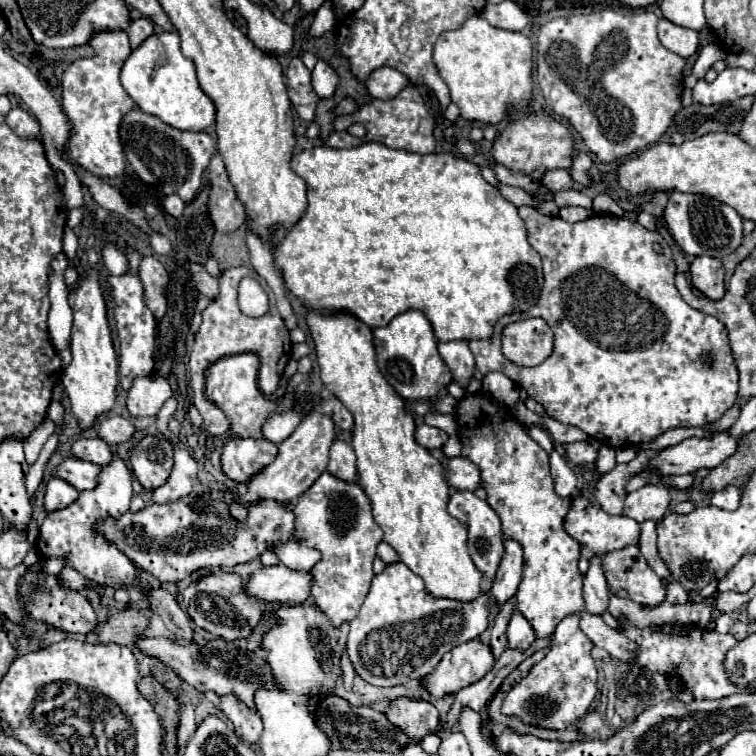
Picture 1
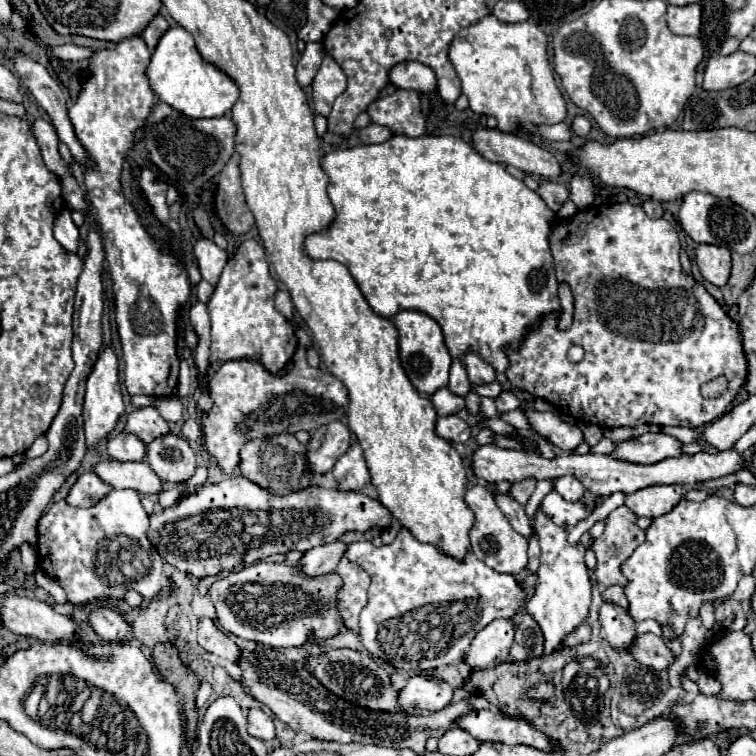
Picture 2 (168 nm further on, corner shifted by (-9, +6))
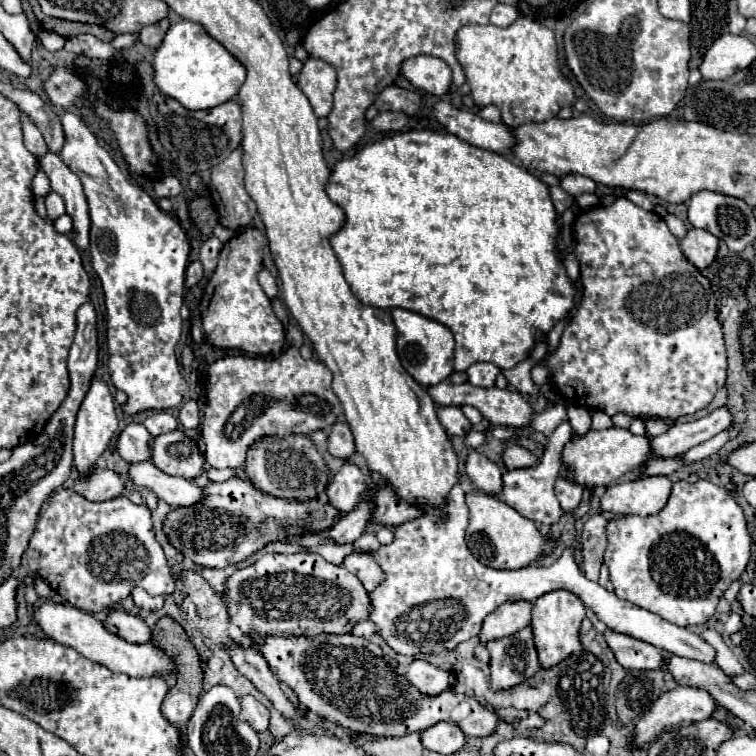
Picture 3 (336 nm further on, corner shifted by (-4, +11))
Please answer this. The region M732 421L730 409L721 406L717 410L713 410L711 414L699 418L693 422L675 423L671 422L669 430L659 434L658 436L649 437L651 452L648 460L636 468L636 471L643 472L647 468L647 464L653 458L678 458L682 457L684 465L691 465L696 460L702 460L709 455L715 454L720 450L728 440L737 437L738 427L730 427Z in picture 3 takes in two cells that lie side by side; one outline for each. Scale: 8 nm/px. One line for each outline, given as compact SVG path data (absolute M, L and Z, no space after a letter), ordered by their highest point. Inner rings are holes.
M721 406L717 410L713 410L711 414L693 422L686 424L671 422L671 427L667 432L649 437L651 447L649 458L643 461L636 471L646 470L648 462L653 458L682 457L682 454L685 454L687 450L724 432L730 427L731 421L730 409Z
M728 427L724 432L716 434L706 442L702 442L701 444L694 446L694 448L687 450L685 454L682 454L684 465L690 466L696 460L702 460L702 458L715 454L715 452L720 450L728 440L736 438L738 432L738 427Z

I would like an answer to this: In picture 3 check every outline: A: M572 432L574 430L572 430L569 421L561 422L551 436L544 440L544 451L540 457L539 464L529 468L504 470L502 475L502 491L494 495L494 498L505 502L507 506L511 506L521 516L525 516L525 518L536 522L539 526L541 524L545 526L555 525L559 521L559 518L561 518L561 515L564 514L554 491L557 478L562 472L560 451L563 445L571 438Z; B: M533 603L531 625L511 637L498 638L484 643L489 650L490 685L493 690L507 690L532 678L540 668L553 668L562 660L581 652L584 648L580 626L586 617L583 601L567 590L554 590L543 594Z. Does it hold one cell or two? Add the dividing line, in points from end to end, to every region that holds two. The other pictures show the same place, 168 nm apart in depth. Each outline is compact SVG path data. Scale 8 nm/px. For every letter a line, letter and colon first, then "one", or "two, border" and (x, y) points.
A: one
B: two, border (531, 625), (532, 639), (540, 667)

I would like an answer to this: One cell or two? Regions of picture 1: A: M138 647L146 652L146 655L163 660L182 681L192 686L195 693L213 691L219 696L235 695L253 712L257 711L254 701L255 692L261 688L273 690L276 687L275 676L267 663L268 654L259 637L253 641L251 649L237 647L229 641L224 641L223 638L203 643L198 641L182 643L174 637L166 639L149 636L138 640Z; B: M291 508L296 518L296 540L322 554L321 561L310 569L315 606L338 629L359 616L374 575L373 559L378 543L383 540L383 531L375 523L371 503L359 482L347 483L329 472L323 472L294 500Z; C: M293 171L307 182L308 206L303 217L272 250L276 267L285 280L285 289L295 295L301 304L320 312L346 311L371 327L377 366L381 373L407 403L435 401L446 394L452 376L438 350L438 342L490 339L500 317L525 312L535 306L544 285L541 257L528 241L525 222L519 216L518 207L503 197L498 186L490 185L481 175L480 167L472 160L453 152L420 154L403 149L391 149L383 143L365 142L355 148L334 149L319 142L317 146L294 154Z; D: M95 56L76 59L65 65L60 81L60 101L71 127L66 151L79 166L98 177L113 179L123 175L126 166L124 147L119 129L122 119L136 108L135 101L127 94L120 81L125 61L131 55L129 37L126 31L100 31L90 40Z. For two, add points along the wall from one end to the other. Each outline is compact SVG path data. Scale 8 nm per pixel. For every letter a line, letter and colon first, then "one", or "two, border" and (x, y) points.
A: one
B: one
C: two, border (372, 329), (384, 326), (405, 310), (415, 309), (427, 318), (438, 341)
D: one

